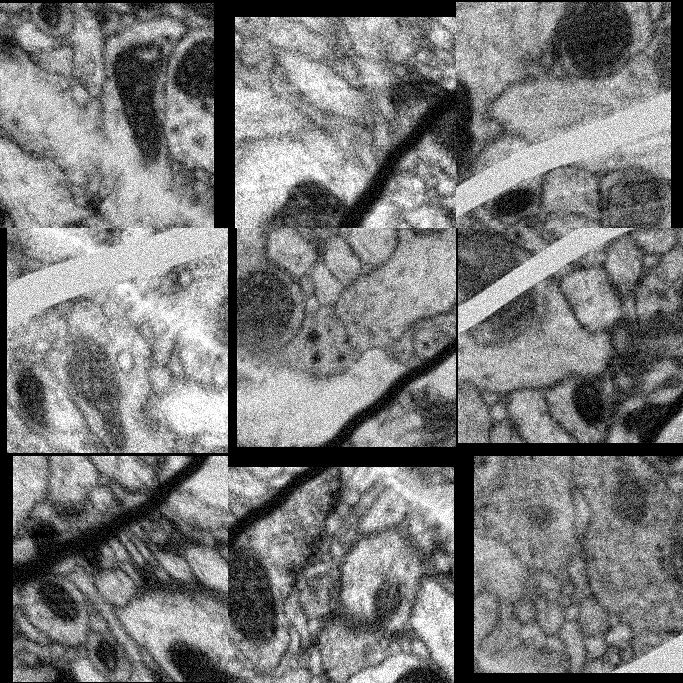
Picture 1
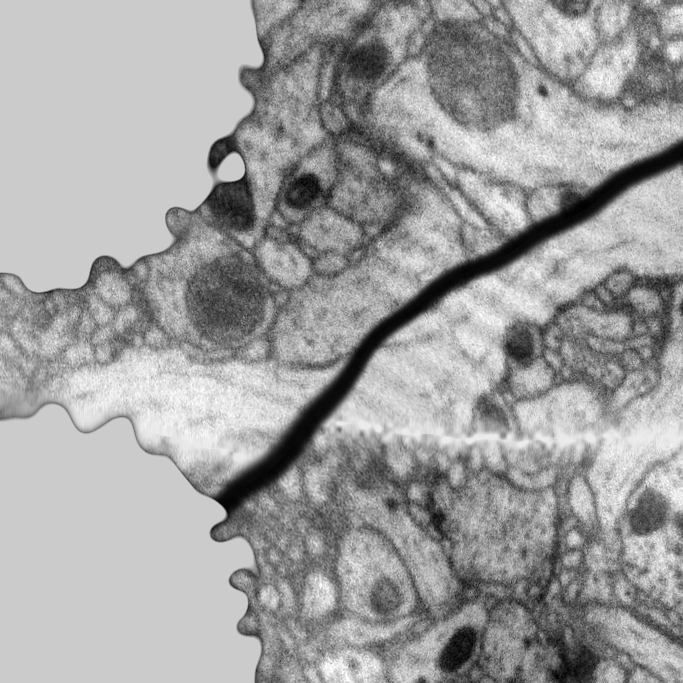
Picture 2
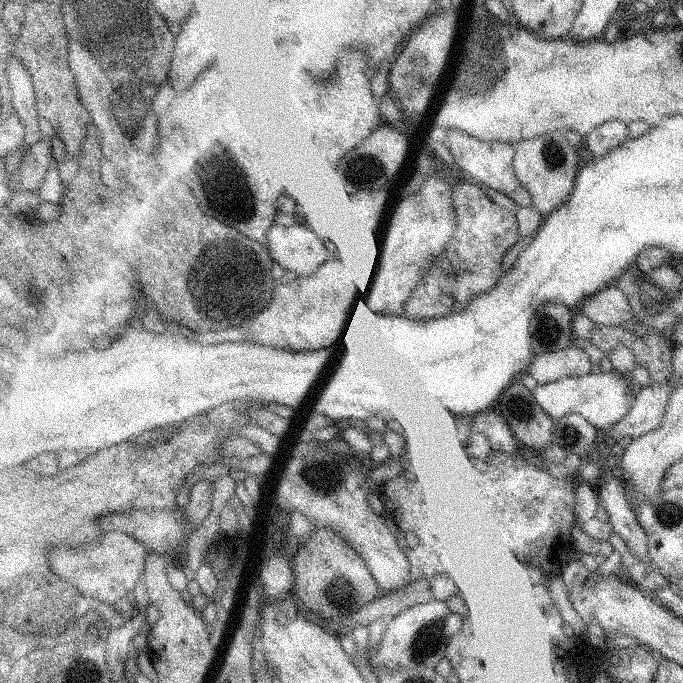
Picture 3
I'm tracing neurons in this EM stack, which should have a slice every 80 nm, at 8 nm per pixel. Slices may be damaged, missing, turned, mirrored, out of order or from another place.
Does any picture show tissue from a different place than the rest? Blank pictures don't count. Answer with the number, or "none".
none

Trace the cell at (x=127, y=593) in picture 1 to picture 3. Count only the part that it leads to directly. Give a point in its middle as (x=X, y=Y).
(x=547, y=367)

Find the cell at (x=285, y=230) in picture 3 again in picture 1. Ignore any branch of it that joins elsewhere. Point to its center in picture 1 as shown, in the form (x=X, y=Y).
(x=287, y=248)

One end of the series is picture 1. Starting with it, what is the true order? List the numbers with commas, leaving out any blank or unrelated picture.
1, 2, 3

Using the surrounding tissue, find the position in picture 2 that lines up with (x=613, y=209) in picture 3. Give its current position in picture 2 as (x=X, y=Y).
(x=592, y=227)

